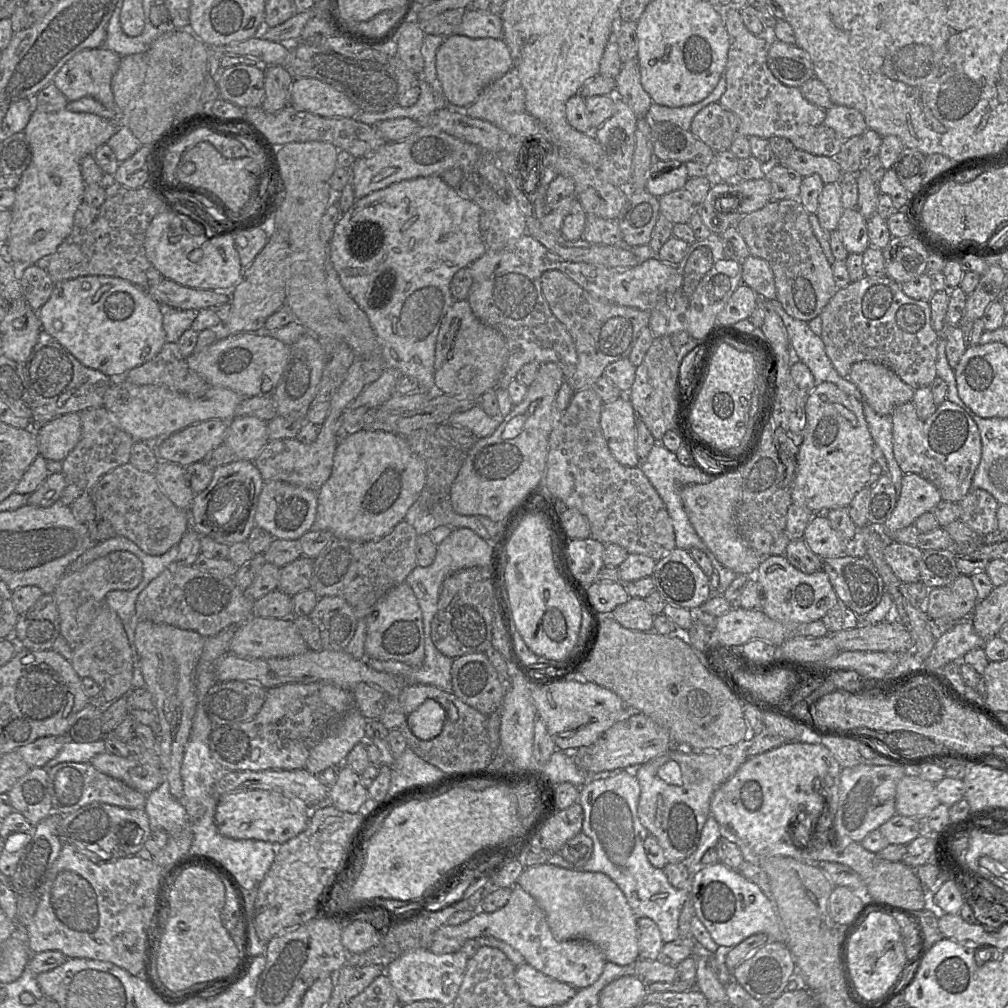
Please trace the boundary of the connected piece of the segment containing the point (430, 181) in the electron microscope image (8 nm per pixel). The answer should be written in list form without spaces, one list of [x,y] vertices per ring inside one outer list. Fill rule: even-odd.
[[[439,175],[418,177],[392,184],[361,199],[357,199],[350,209],[342,214],[338,220],[331,242],[329,243],[330,258],[343,288],[368,316],[371,326],[380,341],[381,357],[385,367],[395,368],[403,376],[416,378],[419,389],[428,392],[430,396],[444,394],[435,387],[434,363],[436,342],[442,321],[455,302],[450,291],[450,283],[453,276],[460,269],[468,267],[471,263],[481,258],[488,250],[480,230],[481,213],[482,209],[475,202],[461,197]]]

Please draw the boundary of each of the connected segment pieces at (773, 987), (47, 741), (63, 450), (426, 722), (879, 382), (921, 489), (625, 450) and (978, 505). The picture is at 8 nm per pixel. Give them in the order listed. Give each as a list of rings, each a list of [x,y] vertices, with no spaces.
[[[770,941],[732,970],[738,983],[755,999],[777,999],[797,973],[785,943]]]
[[[67,735],[41,737],[15,751],[30,768],[40,768],[53,759],[67,741]]]
[[[78,413],[57,417],[37,430],[39,455],[46,461],[62,462],[80,437],[81,420]]]
[[[433,699],[419,704],[405,718],[411,732],[420,740],[428,741],[437,737],[444,726],[446,713],[444,708]]]
[[[872,361],[854,363],[849,379],[869,406],[880,415],[893,415],[899,406],[912,401],[914,396],[915,390],[891,369]]]
[[[903,475],[900,496],[890,518],[881,527],[881,533],[892,540],[896,531],[910,525],[926,512],[931,512],[941,501],[937,488],[923,477]]]
[[[626,395],[604,403],[601,410],[601,428],[610,452],[623,466],[639,466],[636,452],[637,417]]]
[[[970,489],[958,506],[959,520],[977,534],[997,531],[996,513],[1000,504],[987,491]]]

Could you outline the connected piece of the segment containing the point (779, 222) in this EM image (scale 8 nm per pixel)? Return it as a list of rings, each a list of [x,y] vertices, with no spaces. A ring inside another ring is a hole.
[[[784,199],[770,201],[736,224],[736,230],[745,241],[750,255],[765,260],[770,266],[776,299],[791,317],[806,322],[819,316],[838,290],[832,266],[814,236],[808,218],[809,213],[799,199]]]

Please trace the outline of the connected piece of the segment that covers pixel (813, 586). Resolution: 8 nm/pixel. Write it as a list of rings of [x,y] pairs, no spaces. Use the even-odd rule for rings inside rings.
[[[785,555],[762,558],[754,574],[761,594],[761,610],[781,623],[810,623],[822,619],[839,599],[824,571],[805,574],[795,568]]]

